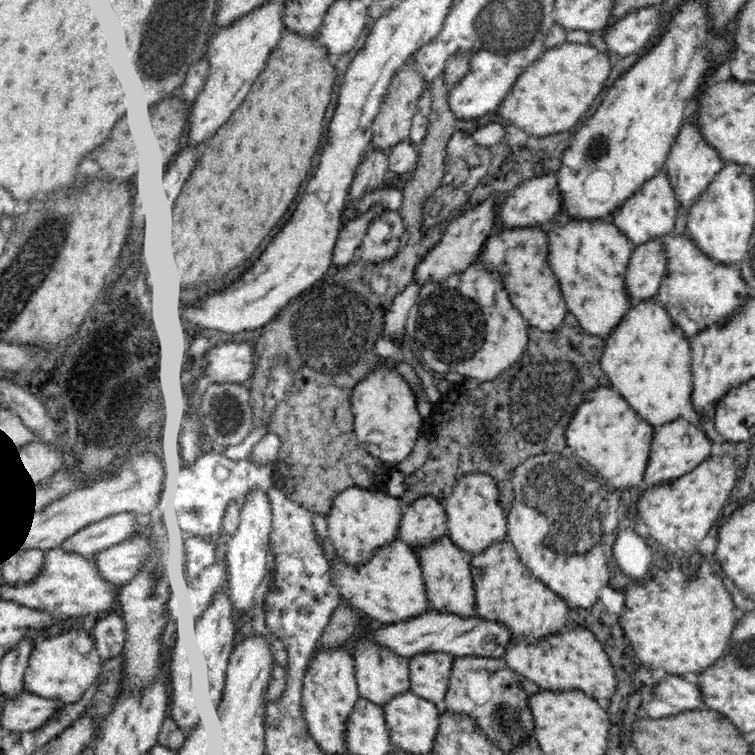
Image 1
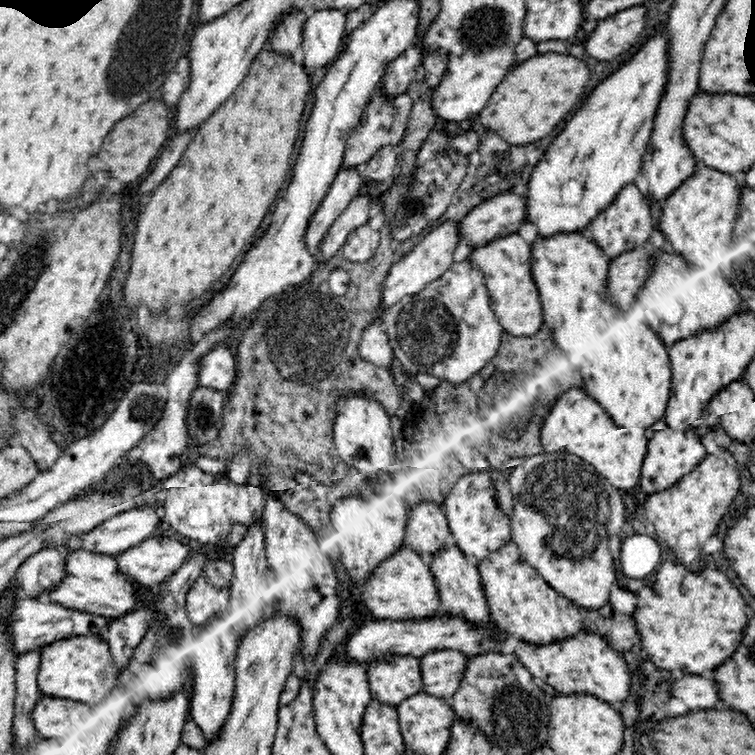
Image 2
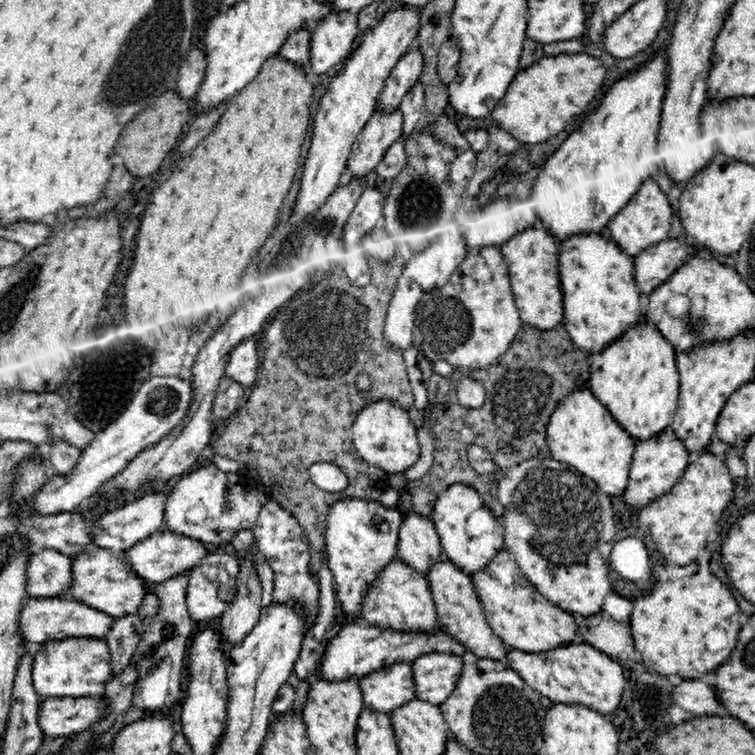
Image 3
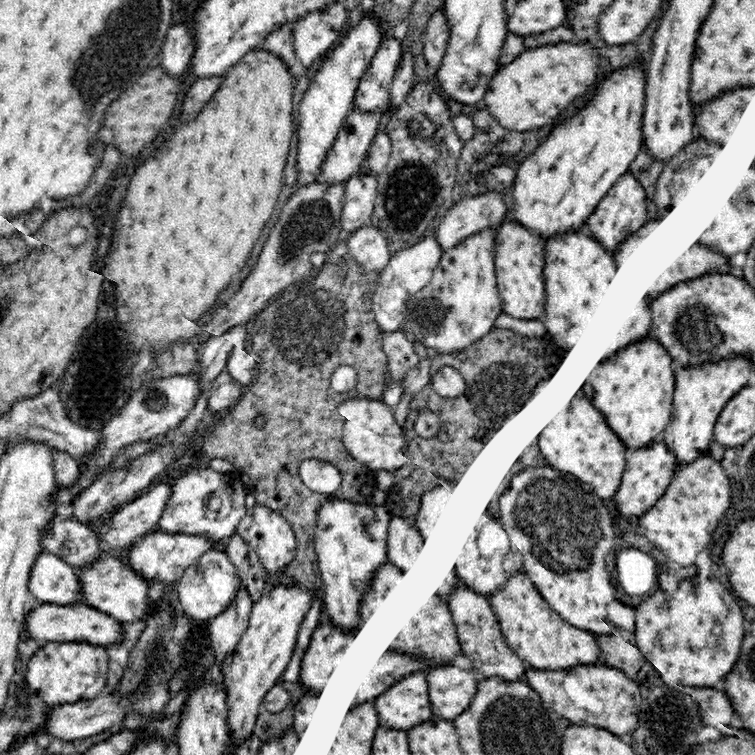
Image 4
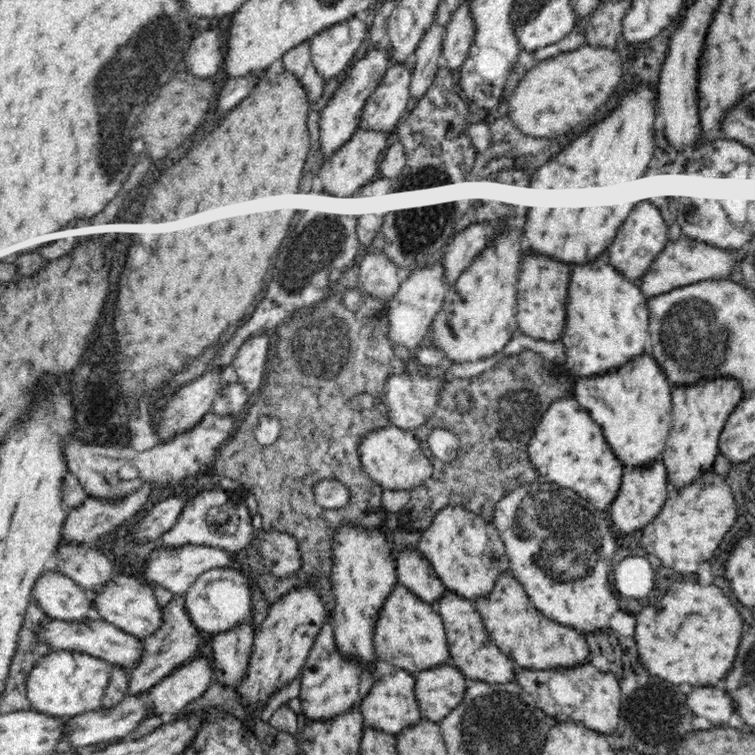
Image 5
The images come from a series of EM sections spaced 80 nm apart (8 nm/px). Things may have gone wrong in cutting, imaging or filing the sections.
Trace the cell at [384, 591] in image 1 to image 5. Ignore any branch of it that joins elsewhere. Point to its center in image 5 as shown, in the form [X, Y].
[408, 634]

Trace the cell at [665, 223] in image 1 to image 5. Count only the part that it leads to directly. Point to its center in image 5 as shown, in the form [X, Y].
[645, 233]

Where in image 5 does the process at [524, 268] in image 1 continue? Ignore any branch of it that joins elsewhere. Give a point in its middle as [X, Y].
[543, 283]

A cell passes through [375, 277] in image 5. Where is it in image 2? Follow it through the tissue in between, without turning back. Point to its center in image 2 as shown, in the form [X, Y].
[360, 247]

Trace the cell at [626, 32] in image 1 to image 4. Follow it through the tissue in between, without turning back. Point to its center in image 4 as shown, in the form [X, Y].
[639, 4]

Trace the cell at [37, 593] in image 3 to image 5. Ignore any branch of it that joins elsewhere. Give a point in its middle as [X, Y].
[61, 599]

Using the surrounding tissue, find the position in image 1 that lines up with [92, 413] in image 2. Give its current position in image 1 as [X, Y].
[100, 409]

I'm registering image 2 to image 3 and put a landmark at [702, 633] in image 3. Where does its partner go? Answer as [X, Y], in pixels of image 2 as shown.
[711, 630]

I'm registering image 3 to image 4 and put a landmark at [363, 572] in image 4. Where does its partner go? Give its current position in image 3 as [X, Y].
[376, 575]

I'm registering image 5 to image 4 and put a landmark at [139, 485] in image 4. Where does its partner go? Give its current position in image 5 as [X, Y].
[143, 499]

